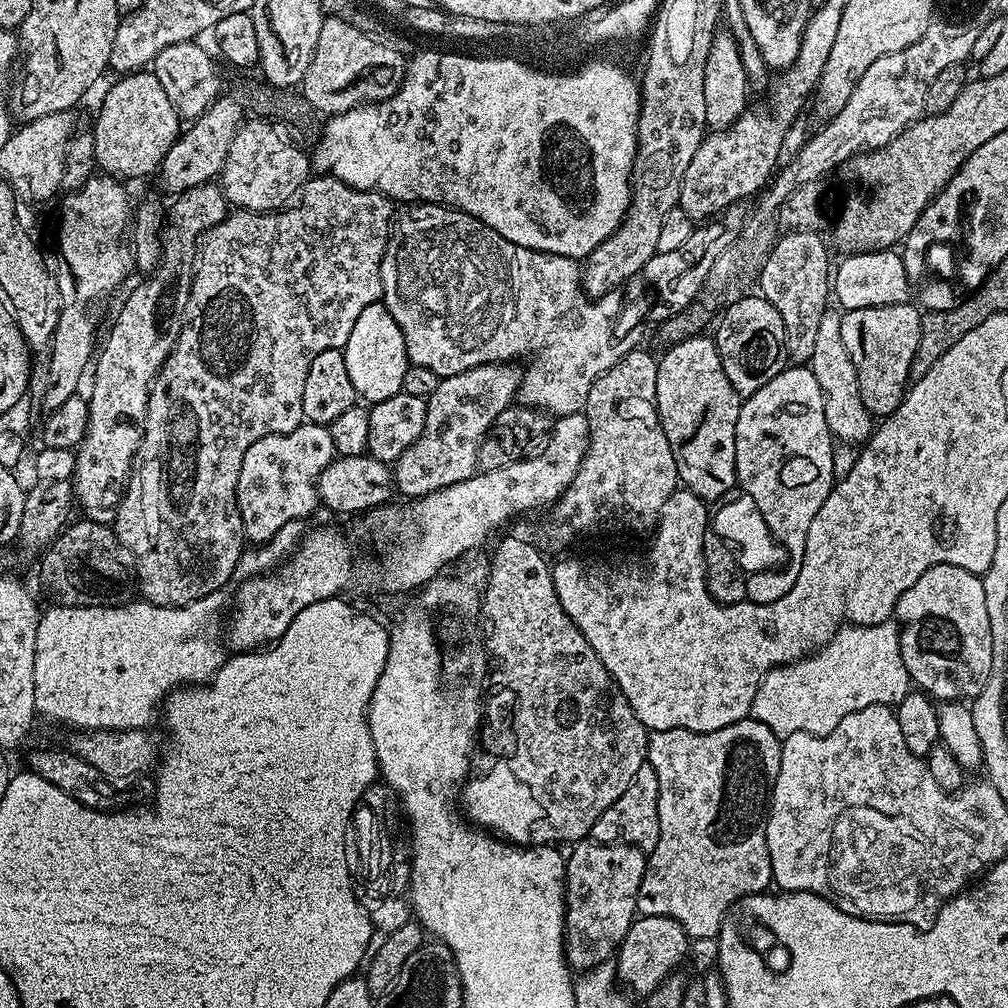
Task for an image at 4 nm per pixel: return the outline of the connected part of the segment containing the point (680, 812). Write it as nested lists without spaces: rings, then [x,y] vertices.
[[[751,718],[713,732],[675,728],[649,735],[646,762],[658,774],[658,842],[647,853],[648,865],[636,903],[640,916],[670,918],[693,941],[715,941],[724,919],[740,901],[763,893],[767,889],[764,887],[773,883],[766,826],[768,801],[778,778],[781,743],[781,737]]]

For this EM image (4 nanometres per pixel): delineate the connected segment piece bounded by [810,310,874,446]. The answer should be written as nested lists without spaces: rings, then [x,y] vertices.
[[[835,311],[824,312],[822,322],[818,322],[810,367],[814,378],[818,378],[818,386],[822,386],[826,426],[841,445],[860,446],[874,431],[874,417],[866,410],[866,402],[862,402],[862,390],[858,390],[858,370],[854,370],[852,356],[846,350],[846,342],[842,342],[841,313]]]

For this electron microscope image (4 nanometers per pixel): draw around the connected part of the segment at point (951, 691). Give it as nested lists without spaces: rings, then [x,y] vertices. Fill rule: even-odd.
[[[939,564],[926,570],[926,574],[922,574],[922,578],[918,578],[918,582],[914,582],[902,598],[898,598],[894,620],[898,625],[902,662],[908,671],[909,681],[919,691],[940,702],[968,702],[983,690],[991,674],[992,644],[986,590],[983,579],[977,573],[949,564]]]

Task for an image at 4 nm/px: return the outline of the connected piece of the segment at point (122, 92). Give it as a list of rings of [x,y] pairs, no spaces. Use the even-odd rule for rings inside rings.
[[[137,70],[121,75],[108,88],[100,113],[96,116],[96,128],[91,129],[94,138],[96,162],[101,173],[121,181],[140,180],[159,169],[166,158],[166,150],[182,132],[182,117],[174,102],[166,98],[162,82],[151,70]]]

